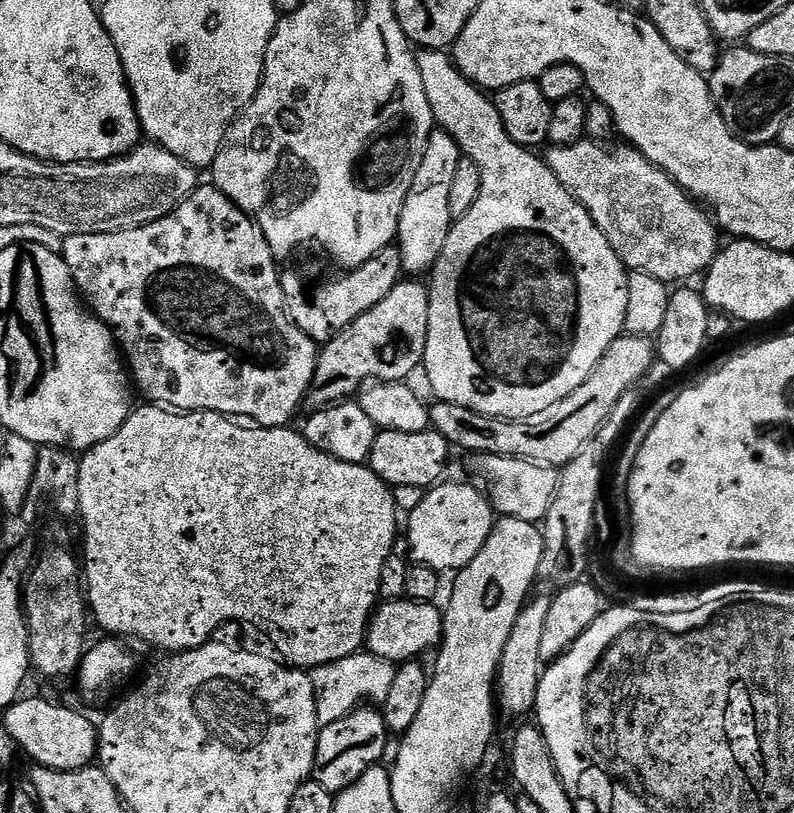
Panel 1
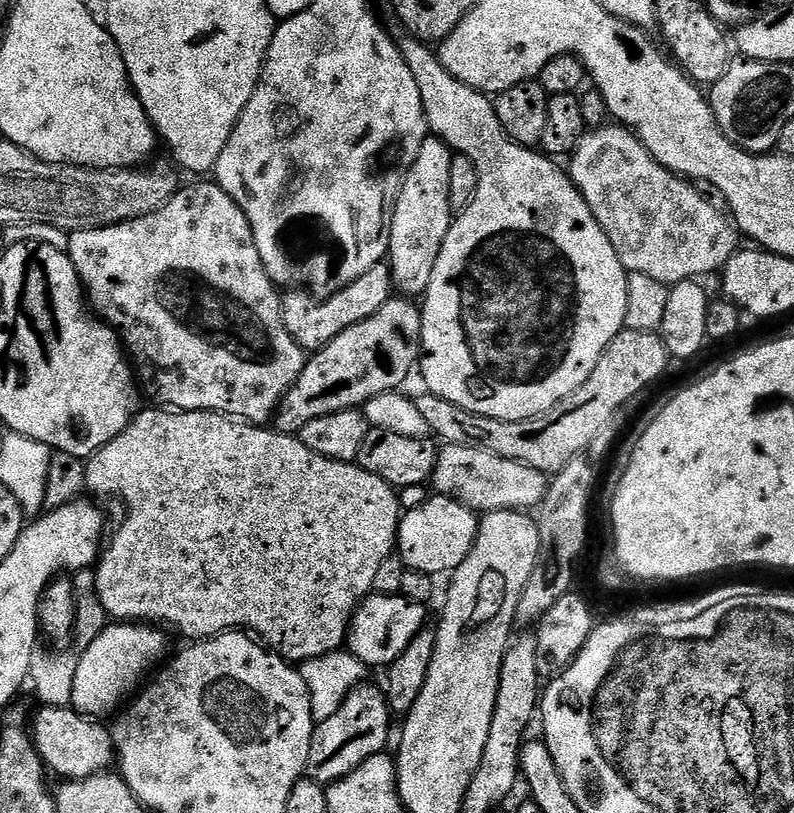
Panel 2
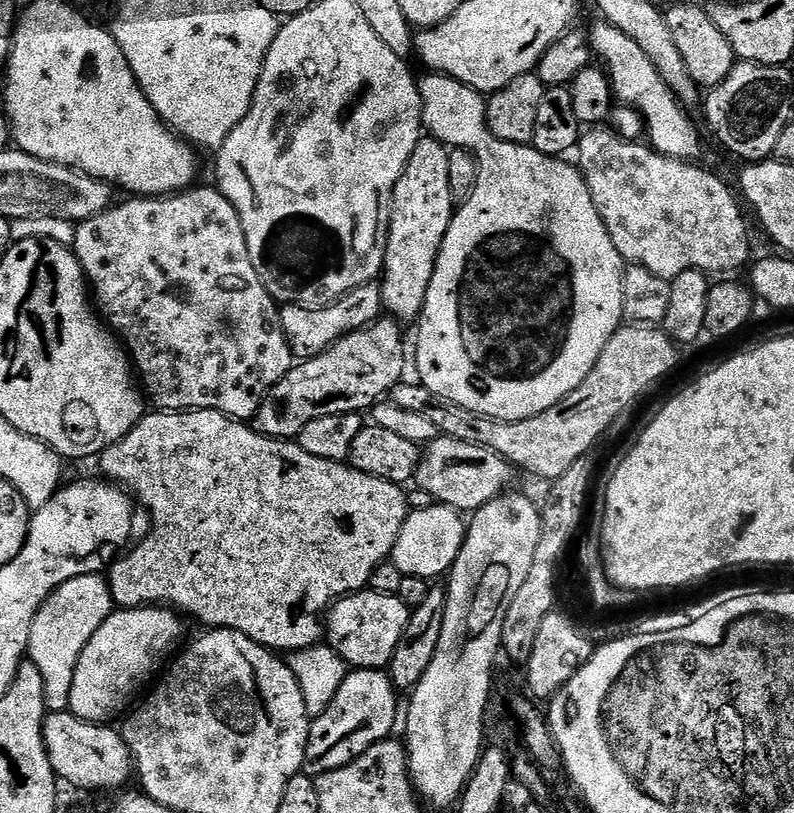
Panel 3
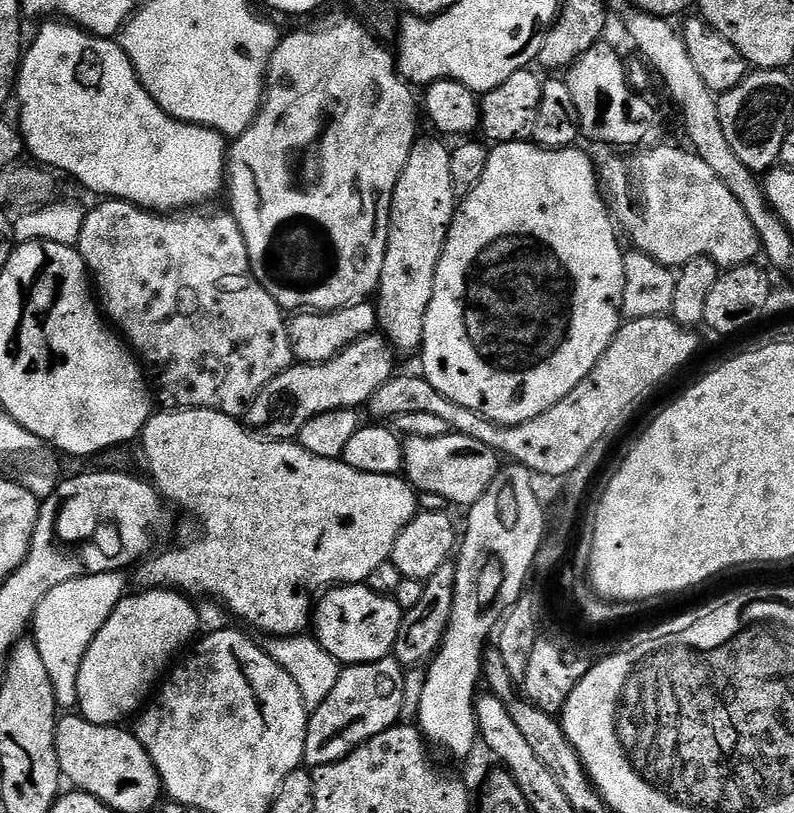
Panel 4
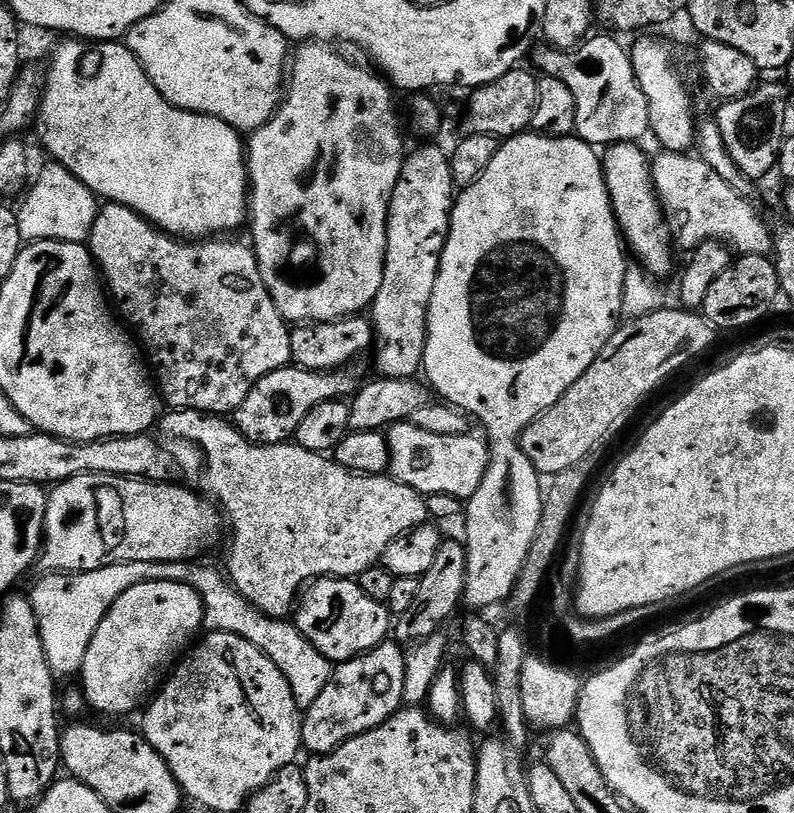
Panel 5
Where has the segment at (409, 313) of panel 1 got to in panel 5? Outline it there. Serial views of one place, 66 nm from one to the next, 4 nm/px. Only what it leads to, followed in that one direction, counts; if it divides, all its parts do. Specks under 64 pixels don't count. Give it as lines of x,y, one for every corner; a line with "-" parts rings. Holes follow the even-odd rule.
289,366
279,368
262,378
246,394
246,402
234,414
234,427
251,444
283,444
295,437
298,425
314,406
331,400
344,400
356,395
366,375
360,366
349,366
334,372
311,372
305,368

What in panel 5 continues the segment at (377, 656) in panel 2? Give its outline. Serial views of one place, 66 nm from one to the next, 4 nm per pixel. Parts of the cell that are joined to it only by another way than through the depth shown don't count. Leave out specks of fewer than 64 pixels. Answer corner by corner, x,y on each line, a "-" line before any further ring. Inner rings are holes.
323,576
312,581
295,609
294,623
297,630
333,662
353,660
363,652
374,650
374,646
389,639
394,628
387,604
374,602
355,579
339,576

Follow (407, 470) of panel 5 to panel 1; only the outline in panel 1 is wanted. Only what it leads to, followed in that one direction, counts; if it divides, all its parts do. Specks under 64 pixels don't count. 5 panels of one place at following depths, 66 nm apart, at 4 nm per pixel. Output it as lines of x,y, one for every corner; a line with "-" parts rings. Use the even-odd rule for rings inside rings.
477,455
473,460
476,460
472,464
473,470
484,475
483,487
497,517
509,516
534,525
543,521
559,484
555,467
552,469
552,466
537,464
534,460
519,460
509,456

